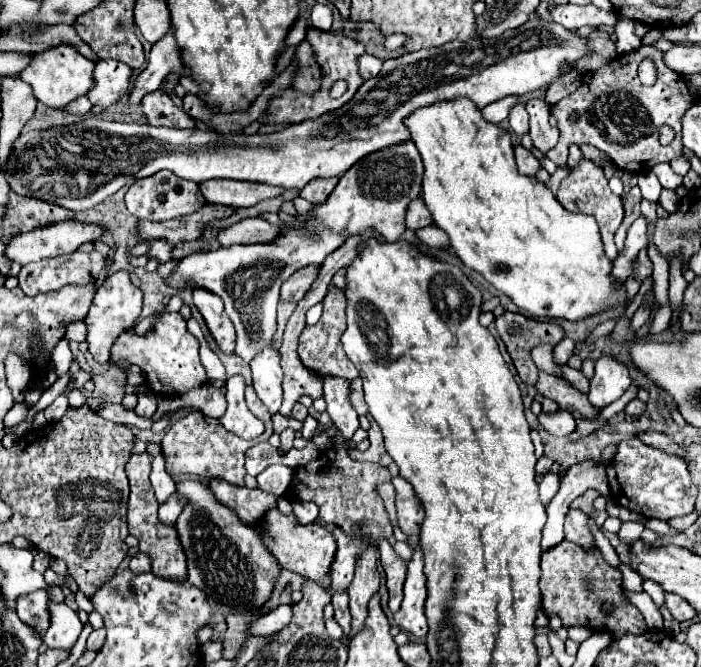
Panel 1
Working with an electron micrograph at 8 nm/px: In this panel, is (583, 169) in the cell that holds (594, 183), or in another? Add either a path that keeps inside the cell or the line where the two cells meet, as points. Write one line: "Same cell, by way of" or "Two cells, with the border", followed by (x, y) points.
Same cell, by way of (592, 173)

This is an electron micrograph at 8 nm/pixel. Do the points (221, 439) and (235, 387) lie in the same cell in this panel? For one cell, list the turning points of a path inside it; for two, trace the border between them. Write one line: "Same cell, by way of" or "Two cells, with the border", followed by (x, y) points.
Two cells, with the border (217, 420), (225, 430), (245, 440), (254, 440), (261, 437), (261, 434), (264, 432)

